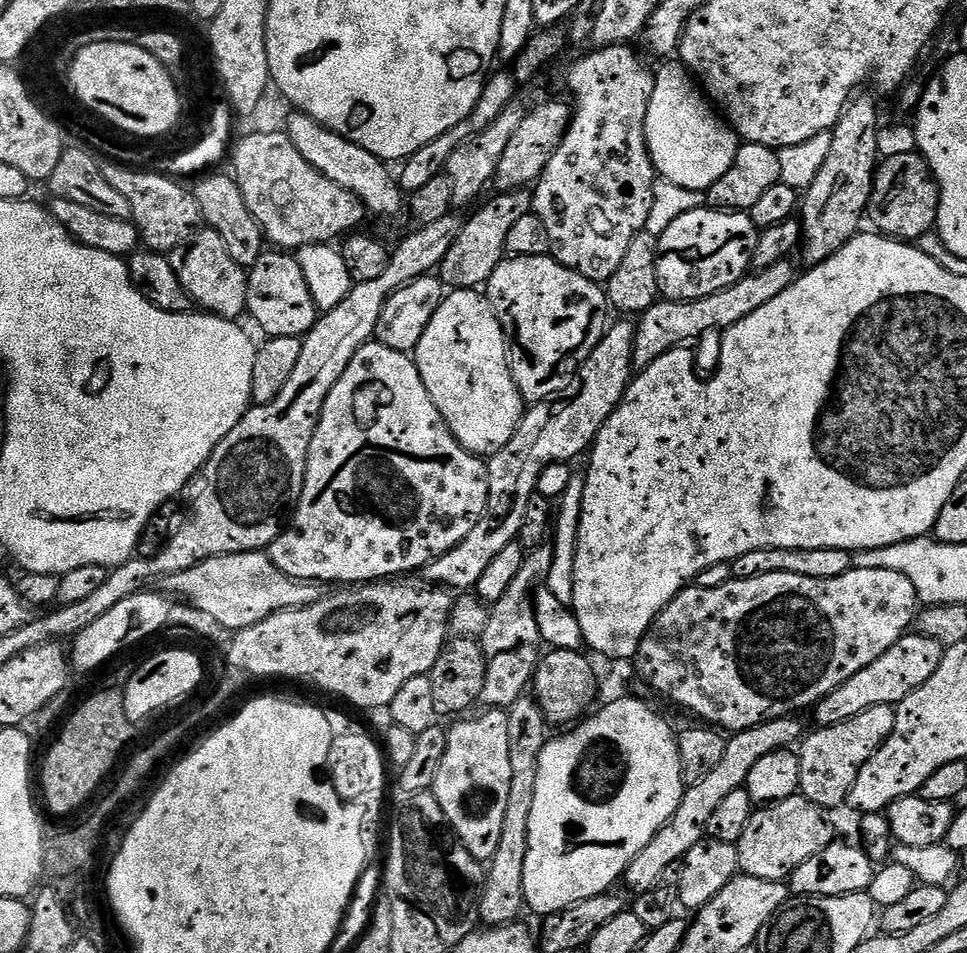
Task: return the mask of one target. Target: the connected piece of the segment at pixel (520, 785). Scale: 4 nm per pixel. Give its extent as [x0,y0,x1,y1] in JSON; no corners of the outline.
[479,695,550,926]

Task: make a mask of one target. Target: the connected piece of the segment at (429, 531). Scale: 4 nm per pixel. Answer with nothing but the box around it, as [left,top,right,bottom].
[266,342,489,586]

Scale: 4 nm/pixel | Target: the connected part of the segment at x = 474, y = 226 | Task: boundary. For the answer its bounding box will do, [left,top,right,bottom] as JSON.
[438,191,532,290]

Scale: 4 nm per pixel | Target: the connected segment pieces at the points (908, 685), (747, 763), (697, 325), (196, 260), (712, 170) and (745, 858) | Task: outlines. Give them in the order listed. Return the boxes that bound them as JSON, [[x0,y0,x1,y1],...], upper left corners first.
[[814,634,945,728],[626,715,806,897],[632,259,798,370],[170,226,248,321],[646,62,741,192],[735,794,833,881]]

